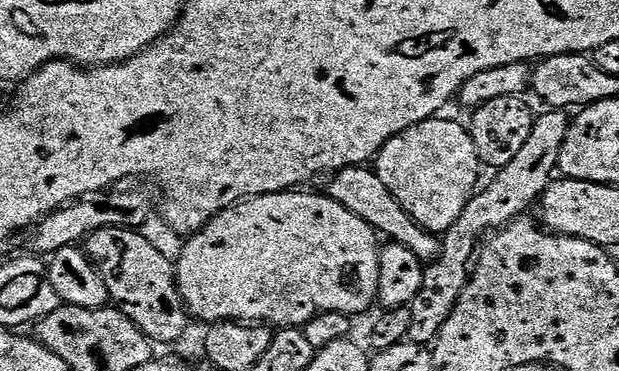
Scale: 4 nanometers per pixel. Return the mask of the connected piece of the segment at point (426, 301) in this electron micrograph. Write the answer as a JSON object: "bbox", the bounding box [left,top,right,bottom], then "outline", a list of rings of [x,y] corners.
{"bbox":[410,108,571,344],"outline":[[[554,108],[539,114],[533,124],[533,132],[529,132],[529,141],[522,146],[521,152],[509,160],[509,164],[498,167],[495,179],[484,185],[474,194],[457,224],[442,235],[439,258],[430,263],[423,271],[421,292],[410,304],[411,332],[410,341],[420,344],[431,344],[436,341],[441,328],[449,320],[461,292],[467,286],[469,271],[477,258],[481,240],[492,232],[498,232],[504,226],[522,219],[531,205],[542,199],[543,193],[553,181],[553,175],[559,169],[561,148],[565,144],[565,136],[571,127],[571,118],[562,110]]]}

